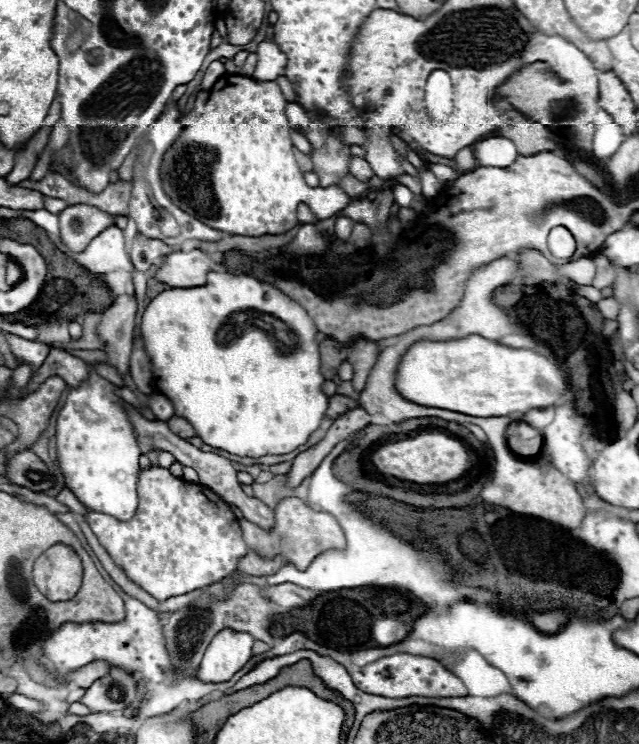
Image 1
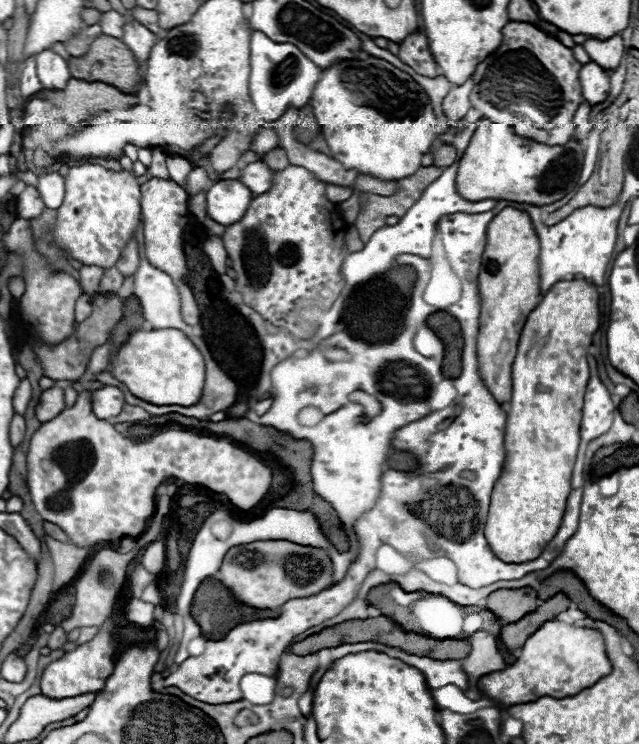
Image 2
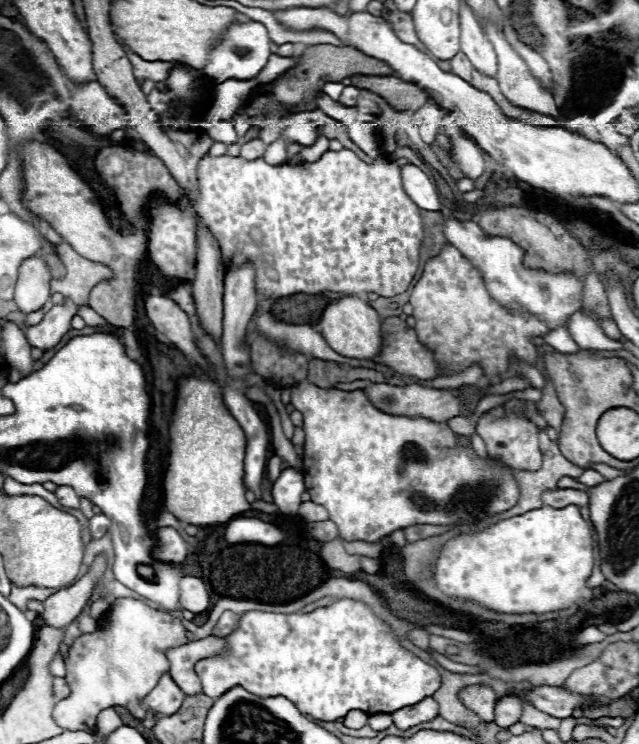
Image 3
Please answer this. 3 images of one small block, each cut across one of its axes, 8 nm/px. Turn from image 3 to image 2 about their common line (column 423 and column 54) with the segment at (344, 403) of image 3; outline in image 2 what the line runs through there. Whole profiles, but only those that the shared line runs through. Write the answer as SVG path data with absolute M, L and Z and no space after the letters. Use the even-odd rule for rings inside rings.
M90 390L78 394L78 402L62 410L54 420L42 424L30 440L26 454L28 472L26 486L34 504L34 510L46 520L60 526L70 542L78 548L90 548L100 542L118 546L122 538L136 538L144 532L146 522L154 514L154 490L162 480L174 476L188 484L204 484L214 492L224 492L232 504L242 510L256 506L268 492L272 482L272 470L256 460L242 448L236 448L228 440L214 440L208 436L198 436L182 430L168 430L156 436L150 436L144 442L132 442L124 438L114 426L106 420L100 420L92 414Z

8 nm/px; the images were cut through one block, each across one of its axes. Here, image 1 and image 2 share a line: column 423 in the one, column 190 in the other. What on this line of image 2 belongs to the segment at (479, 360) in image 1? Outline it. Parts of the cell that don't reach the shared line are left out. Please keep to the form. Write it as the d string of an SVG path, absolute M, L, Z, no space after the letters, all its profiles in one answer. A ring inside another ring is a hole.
M176 328L136 330L110 358L108 372L126 384L126 388L140 400L156 406L192 406L200 400L204 388L204 358L198 348Z

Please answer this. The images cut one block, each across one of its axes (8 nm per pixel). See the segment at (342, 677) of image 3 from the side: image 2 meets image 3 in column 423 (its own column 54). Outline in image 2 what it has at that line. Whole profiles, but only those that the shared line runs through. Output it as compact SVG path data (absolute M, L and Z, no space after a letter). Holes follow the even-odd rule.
M104 622L98 630L98 634L94 636L94 640L80 644L76 650L66 652L62 658L50 662L40 678L40 690L46 698L52 700L62 700L62 698L72 698L72 696L80 696L86 692L98 692L104 688L108 676L114 670L114 652L118 648L118 634L114 628L114 622Z

